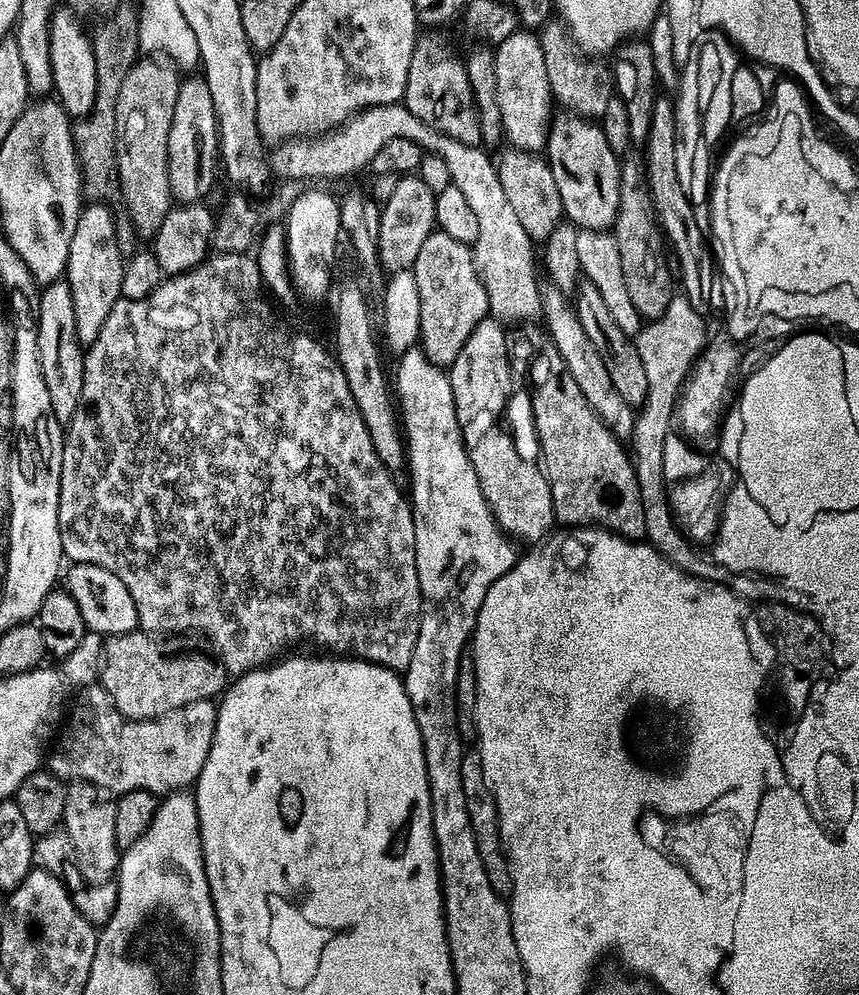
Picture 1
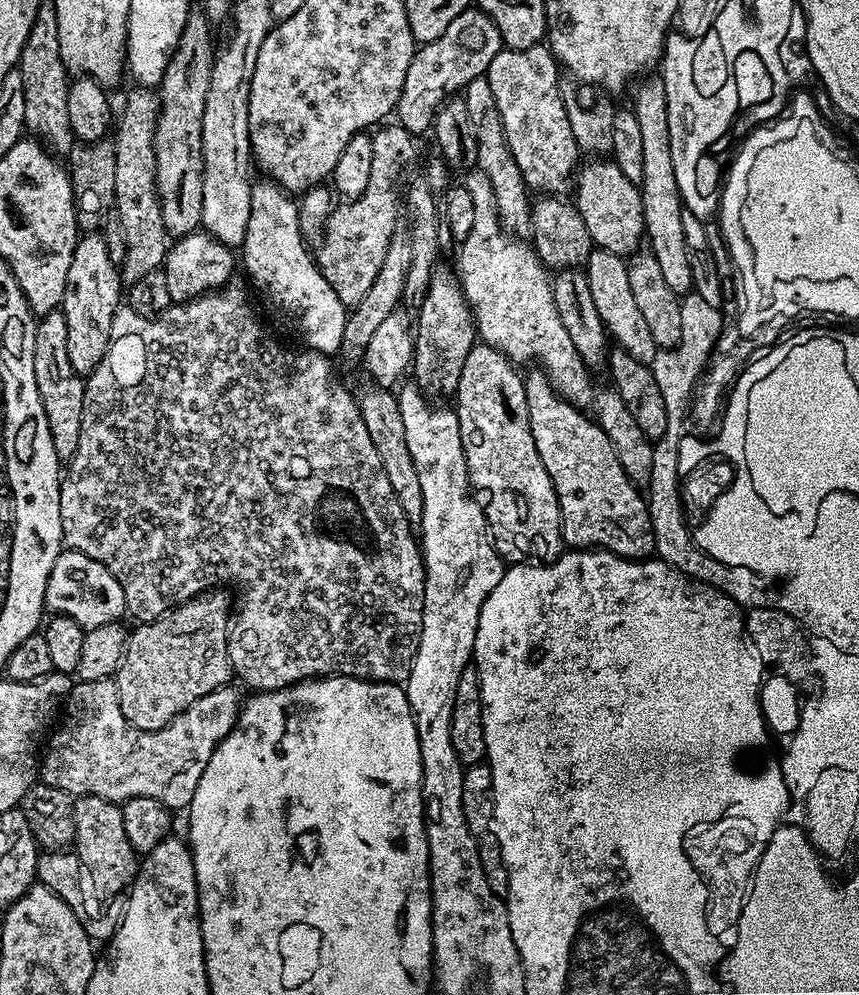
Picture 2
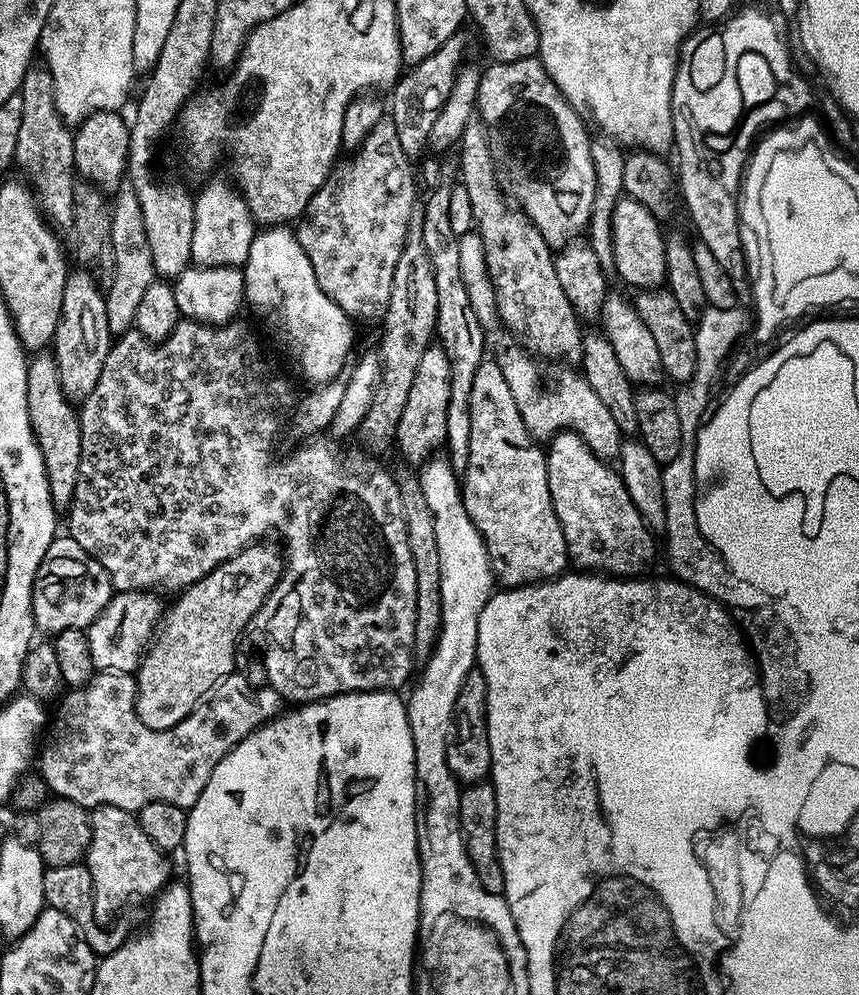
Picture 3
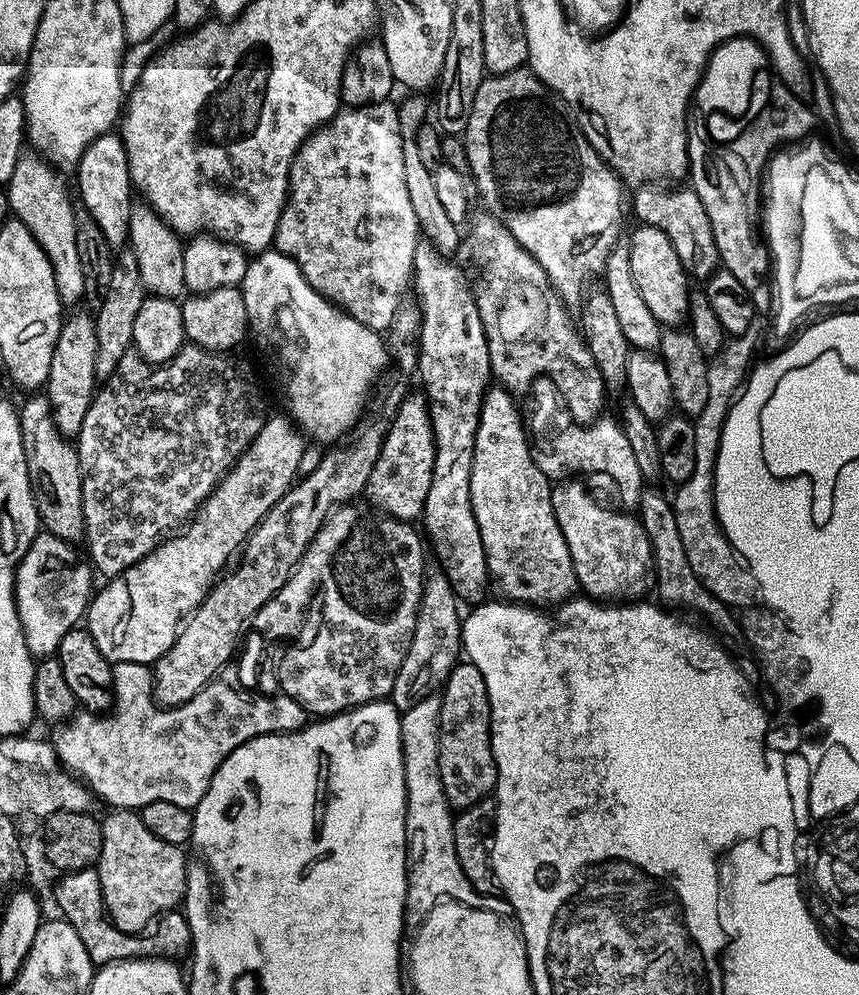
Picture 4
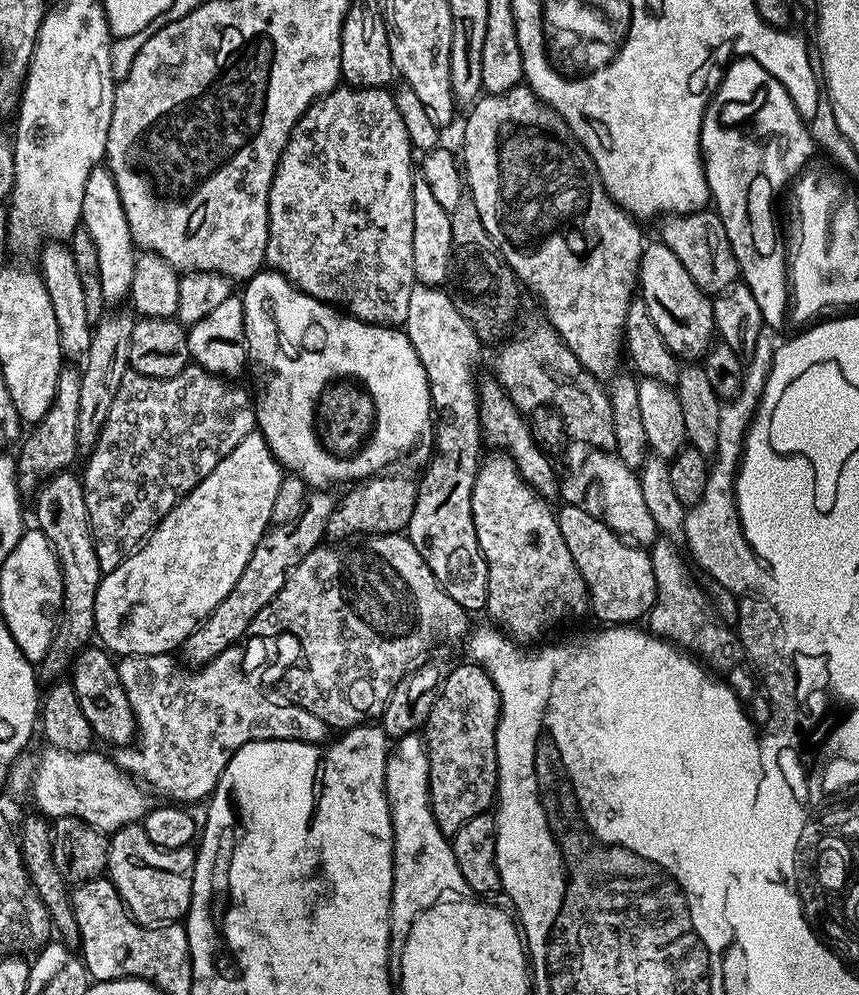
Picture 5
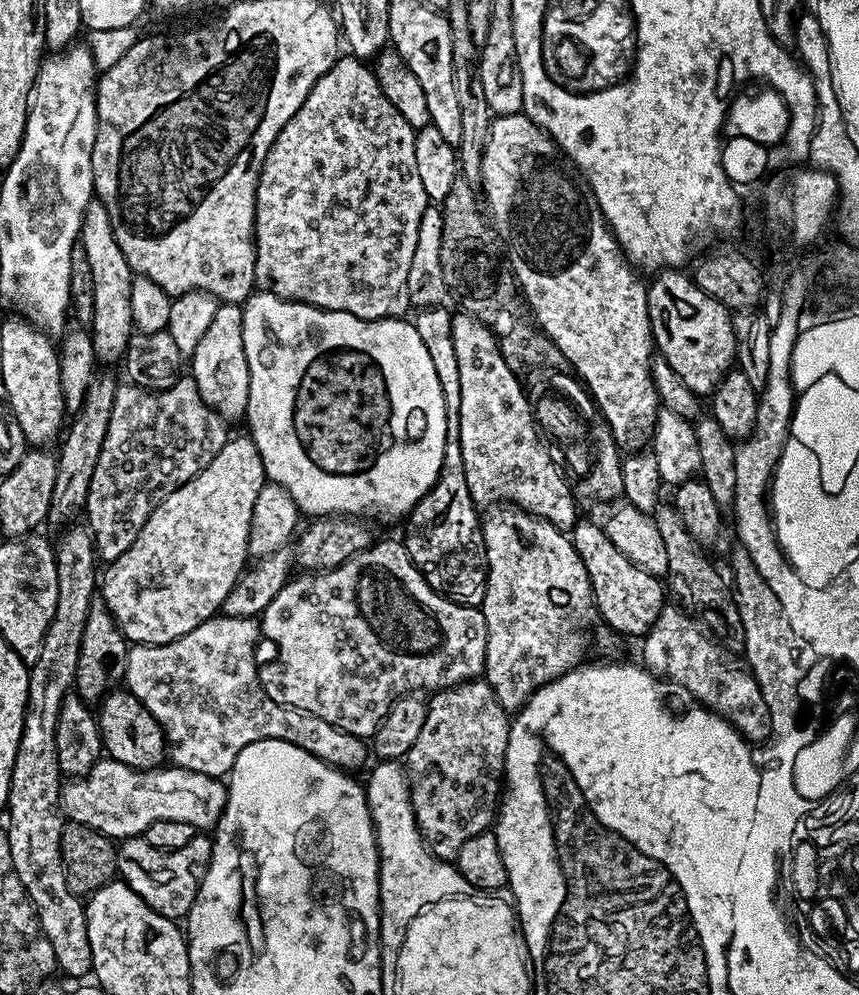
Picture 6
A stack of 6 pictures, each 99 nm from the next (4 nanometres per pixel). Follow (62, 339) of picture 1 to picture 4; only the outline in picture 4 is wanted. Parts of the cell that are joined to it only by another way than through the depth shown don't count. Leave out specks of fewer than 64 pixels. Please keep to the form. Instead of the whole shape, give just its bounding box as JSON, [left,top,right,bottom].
[18,394,84,545]

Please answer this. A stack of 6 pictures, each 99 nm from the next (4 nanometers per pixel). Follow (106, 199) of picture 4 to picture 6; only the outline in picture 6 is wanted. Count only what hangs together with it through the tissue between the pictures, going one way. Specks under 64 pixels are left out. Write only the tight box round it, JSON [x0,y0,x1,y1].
[78,198,134,365]

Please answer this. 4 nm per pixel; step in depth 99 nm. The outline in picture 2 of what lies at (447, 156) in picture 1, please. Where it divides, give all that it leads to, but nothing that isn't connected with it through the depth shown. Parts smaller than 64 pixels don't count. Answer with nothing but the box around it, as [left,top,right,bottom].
[454,170,594,410]

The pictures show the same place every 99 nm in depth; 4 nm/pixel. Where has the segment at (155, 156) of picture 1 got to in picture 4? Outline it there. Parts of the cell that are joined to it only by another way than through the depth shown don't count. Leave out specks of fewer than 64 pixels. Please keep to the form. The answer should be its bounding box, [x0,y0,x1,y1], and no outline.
[95,250,146,382]

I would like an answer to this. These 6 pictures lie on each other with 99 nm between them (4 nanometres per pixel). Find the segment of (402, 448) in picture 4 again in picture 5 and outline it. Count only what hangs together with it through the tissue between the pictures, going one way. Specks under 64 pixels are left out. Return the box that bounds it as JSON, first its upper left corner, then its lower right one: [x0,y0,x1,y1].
[326,474,418,542]

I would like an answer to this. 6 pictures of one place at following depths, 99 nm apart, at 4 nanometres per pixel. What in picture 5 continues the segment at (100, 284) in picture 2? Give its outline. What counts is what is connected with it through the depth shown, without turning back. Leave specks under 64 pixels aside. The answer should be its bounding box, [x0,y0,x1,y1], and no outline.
[16,367,82,494]

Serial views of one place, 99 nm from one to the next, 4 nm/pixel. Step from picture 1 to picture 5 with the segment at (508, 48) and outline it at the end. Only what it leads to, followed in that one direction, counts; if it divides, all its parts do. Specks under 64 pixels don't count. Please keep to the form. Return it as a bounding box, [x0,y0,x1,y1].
[462,86,646,382]

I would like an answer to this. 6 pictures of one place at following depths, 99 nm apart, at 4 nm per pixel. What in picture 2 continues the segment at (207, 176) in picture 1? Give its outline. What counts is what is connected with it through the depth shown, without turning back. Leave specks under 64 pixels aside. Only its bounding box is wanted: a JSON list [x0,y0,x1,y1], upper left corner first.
[154,10,214,238]

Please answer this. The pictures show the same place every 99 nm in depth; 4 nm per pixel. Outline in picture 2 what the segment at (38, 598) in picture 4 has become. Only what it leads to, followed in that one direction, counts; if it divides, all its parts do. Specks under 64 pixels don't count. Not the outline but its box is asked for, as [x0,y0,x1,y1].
[44,551,125,630]

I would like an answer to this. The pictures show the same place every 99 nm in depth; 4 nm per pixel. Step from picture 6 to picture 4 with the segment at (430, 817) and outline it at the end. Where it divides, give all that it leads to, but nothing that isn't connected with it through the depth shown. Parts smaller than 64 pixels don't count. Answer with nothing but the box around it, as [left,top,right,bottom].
[438,662,496,809]

